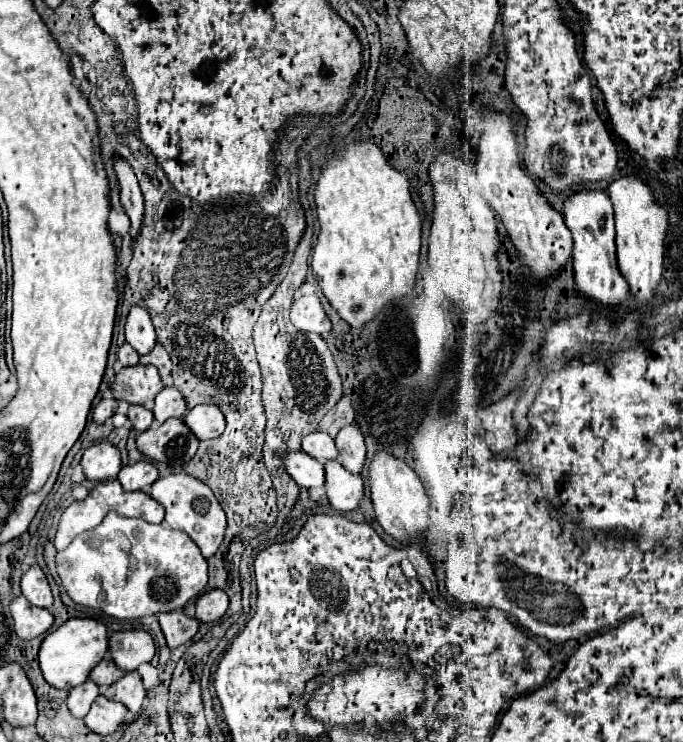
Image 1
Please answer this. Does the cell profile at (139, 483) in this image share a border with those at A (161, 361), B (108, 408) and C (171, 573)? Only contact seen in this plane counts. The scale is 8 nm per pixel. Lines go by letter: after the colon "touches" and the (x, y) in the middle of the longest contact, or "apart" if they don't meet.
A: apart
B: apart
C: apart

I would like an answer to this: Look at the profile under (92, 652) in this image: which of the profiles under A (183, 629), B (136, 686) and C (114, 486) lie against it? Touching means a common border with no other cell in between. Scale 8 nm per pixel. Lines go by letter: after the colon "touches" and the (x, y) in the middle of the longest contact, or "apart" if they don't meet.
A: apart
B: apart
C: apart

